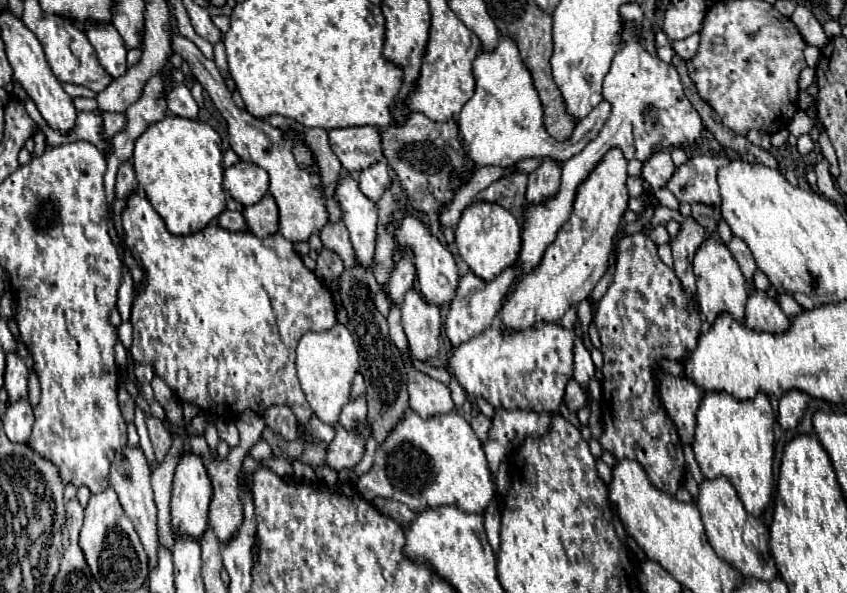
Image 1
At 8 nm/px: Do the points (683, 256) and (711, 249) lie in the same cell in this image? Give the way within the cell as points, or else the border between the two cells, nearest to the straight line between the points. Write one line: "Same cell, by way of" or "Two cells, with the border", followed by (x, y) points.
Two cells, with the border (695, 300), (696, 276), (694, 275), (694, 257), (701, 244), (708, 237)

